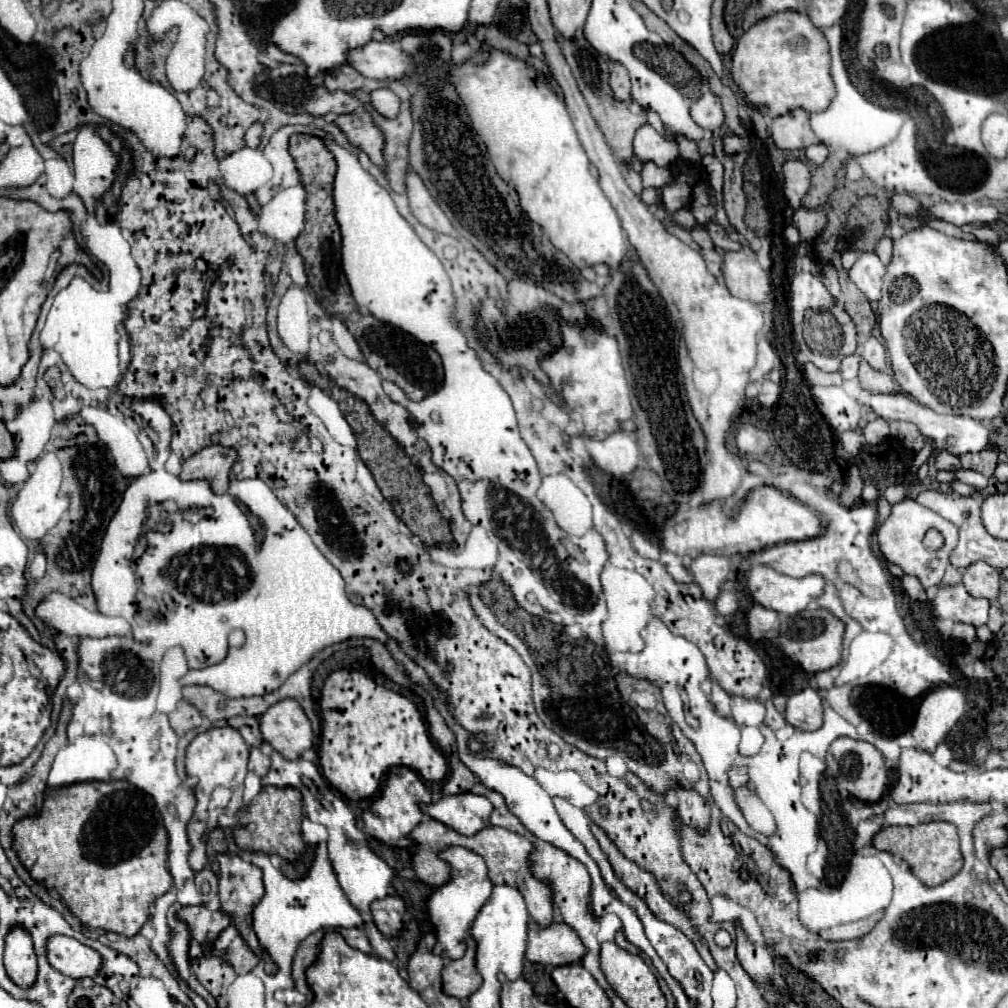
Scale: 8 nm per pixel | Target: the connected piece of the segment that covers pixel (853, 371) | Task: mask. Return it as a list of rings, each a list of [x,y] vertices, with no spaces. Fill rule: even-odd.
[[[852,354],[852,356],[846,356],[840,364],[840,374],[844,380],[854,380],[856,374],[858,374],[858,362],[860,362],[860,356]]]

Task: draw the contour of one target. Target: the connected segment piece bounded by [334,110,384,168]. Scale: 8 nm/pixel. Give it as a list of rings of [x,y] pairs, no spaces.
[[[356,110],[352,114],[336,116],[334,124],[344,132],[346,140],[354,148],[360,148],[362,152],[366,152],[376,166],[384,168],[384,158],[382,158],[384,138],[382,138],[382,132],[372,124],[372,118],[368,112]]]

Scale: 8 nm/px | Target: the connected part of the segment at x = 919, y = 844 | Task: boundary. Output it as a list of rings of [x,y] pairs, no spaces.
[[[942,820],[922,822],[918,826],[886,826],[874,836],[872,846],[876,850],[890,852],[890,854],[902,858],[904,862],[908,862],[912,872],[926,886],[938,886],[944,880],[950,880],[962,868],[962,854],[960,854],[960,846],[958,846],[956,826],[950,822],[942,822]]]

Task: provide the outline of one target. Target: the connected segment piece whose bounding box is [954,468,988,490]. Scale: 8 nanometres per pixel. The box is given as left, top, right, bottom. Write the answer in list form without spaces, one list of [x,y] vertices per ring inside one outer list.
[[[964,468],[956,470],[954,472],[954,478],[960,480],[960,482],[964,482],[964,484],[968,484],[968,486],[972,486],[972,488],[978,488],[978,490],[980,488],[986,488],[986,484],[988,484],[988,478],[986,476],[978,474],[974,470],[964,470]]]

